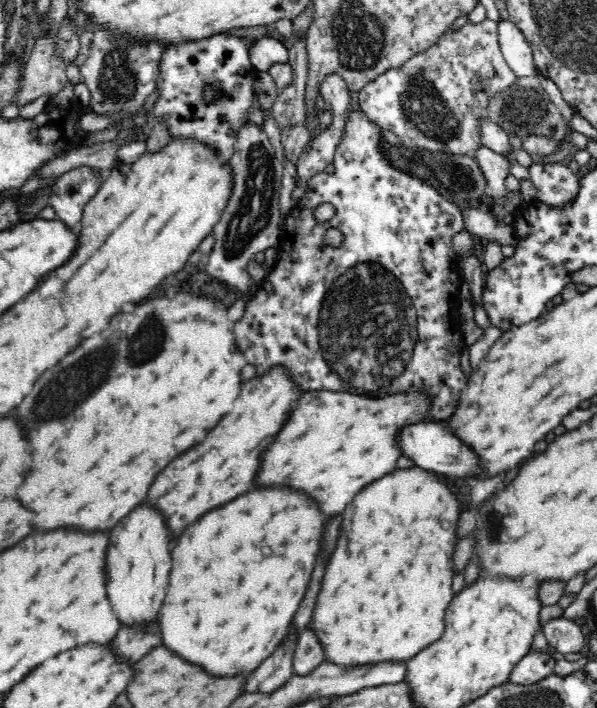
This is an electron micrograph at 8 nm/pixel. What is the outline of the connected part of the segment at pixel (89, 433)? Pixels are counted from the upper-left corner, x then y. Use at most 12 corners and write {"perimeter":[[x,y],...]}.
{"perimeter":[[220,302],[116,314],[16,408],[34,530],[112,530],[246,366]]}

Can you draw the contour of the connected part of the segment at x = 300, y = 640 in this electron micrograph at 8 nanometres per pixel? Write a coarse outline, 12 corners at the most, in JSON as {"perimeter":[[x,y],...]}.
{"perimeter":[[300,631],[294,675],[307,676],[325,660],[315,632]]}

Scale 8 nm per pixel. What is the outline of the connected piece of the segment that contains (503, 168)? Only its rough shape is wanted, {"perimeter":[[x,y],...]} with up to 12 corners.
{"perimeter":[[484,145],[476,161],[495,199],[508,191],[510,162]]}

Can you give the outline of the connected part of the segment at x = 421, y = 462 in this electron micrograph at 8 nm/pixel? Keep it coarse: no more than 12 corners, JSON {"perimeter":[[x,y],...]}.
{"perimeter":[[446,422],[402,428],[397,447],[415,466],[478,476],[476,454]]}

